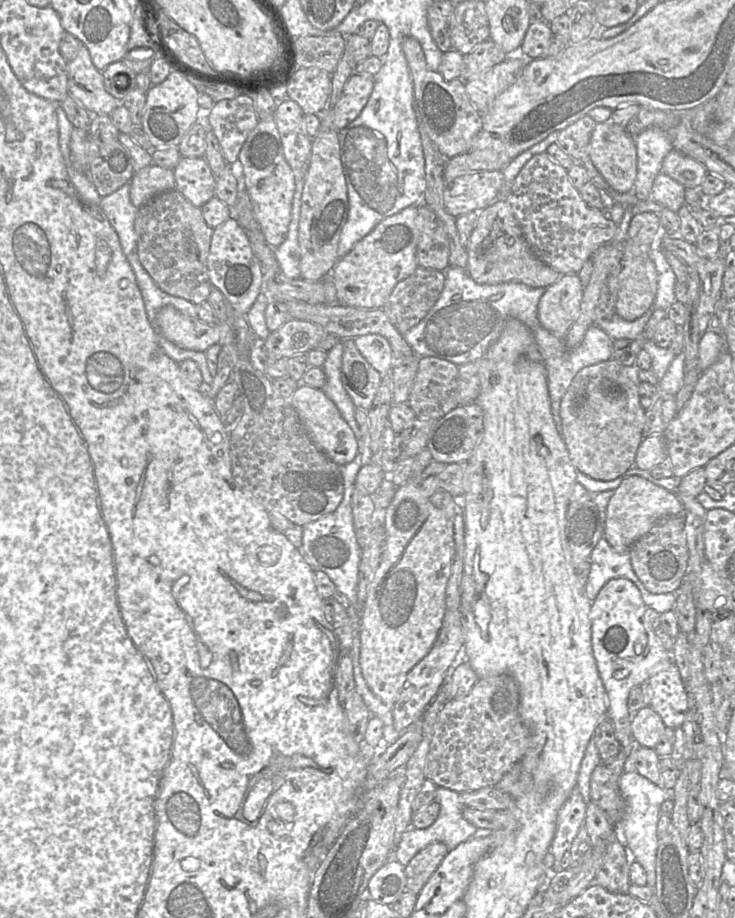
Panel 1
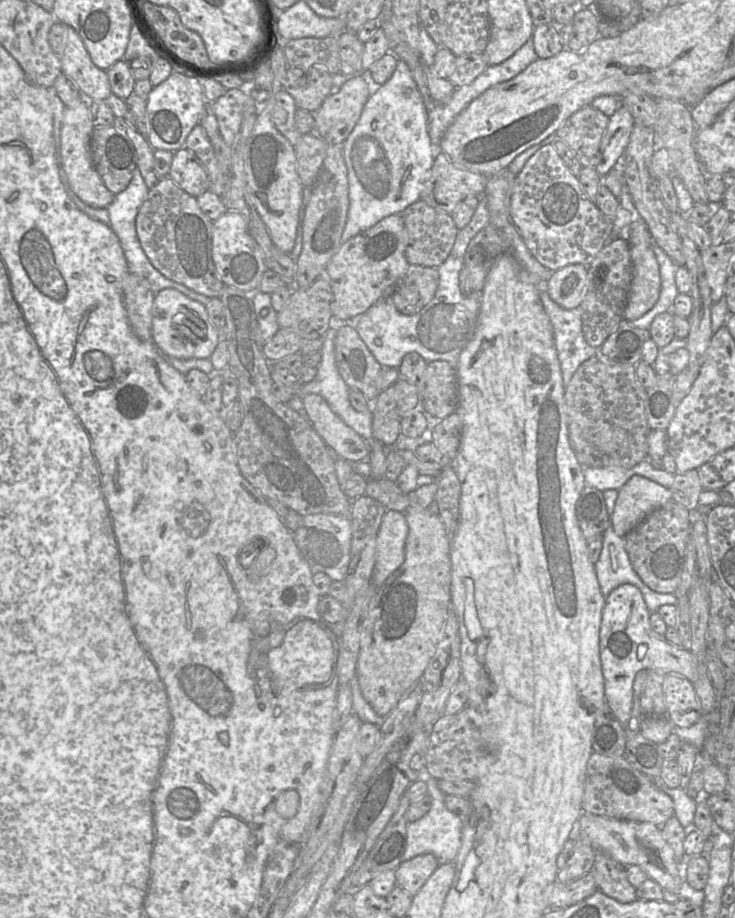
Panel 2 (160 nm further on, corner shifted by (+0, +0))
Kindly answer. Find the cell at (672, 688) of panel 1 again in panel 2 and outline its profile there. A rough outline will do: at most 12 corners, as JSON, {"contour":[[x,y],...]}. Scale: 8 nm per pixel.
{"contour":[[663,680],[666,717],[687,728],[702,716],[693,683]]}

